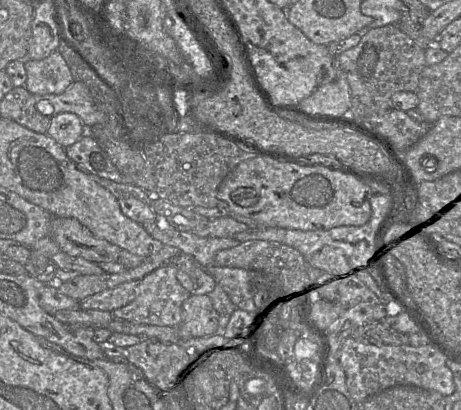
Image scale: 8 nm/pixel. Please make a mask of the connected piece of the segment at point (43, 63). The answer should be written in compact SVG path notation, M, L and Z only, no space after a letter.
M58 50L53 51L48 57L41 60L24 59L26 69L26 82L24 87L34 95L60 94L64 92L72 83L71 71Z

